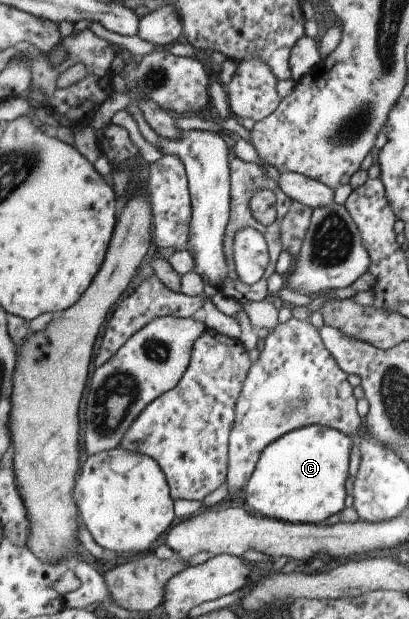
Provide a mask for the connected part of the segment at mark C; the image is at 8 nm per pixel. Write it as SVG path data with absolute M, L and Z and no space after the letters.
M308 425L272 441L259 456L254 474L242 488L243 502L262 516L289 523L320 523L328 516L338 514L344 508L344 491L347 478L348 454L350 454L351 437L333 428L320 425Z

